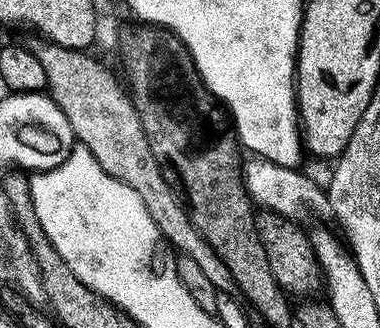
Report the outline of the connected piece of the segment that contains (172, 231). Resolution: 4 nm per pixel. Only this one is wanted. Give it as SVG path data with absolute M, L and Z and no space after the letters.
M37 39L29 41L28 47L43 63L50 84L49 93L66 114L77 141L93 154L106 173L140 194L163 239L181 255L195 259L219 294L241 299L242 291L232 278L228 266L204 239L187 207L179 195L177 198L168 182L164 166L151 150L142 118L129 91L125 91L119 80L89 53L68 50L50 41Z

